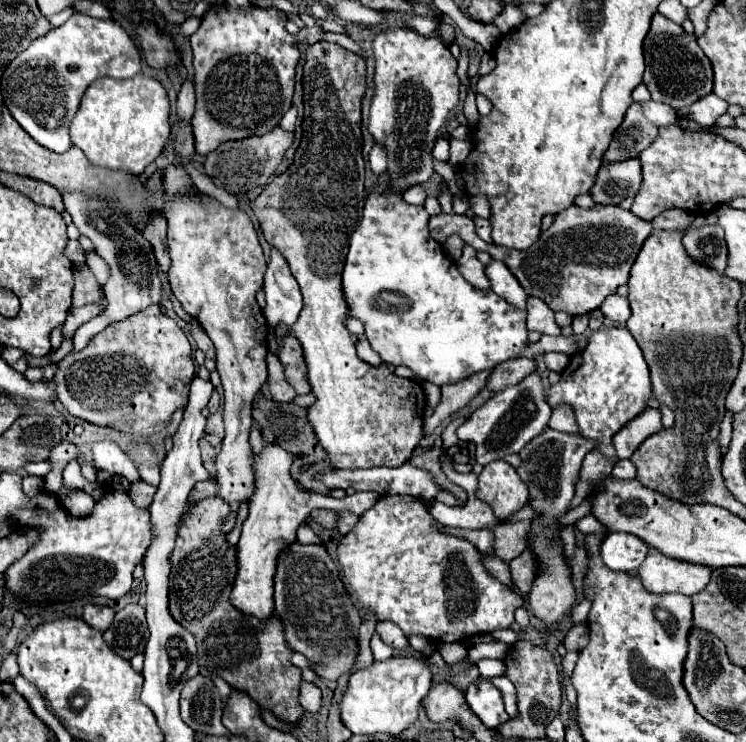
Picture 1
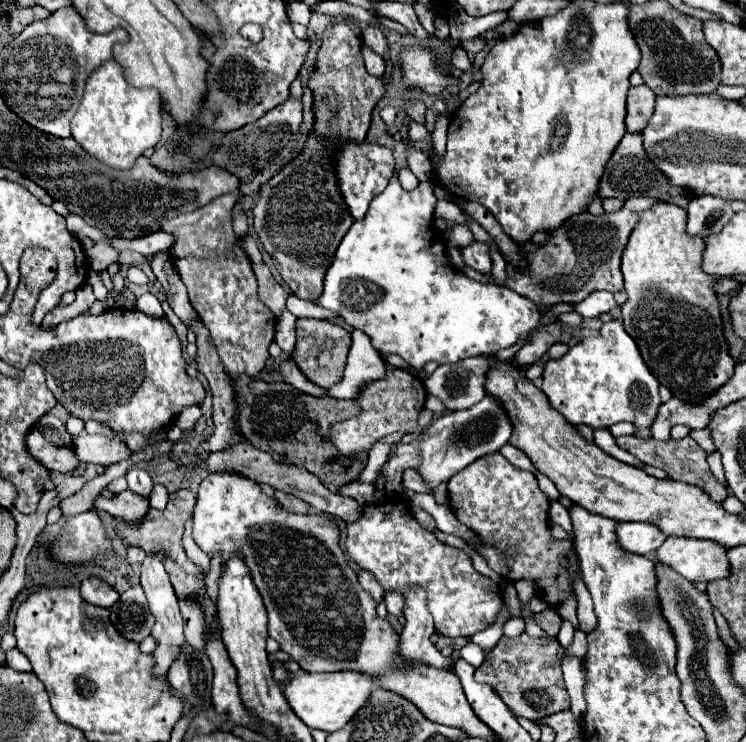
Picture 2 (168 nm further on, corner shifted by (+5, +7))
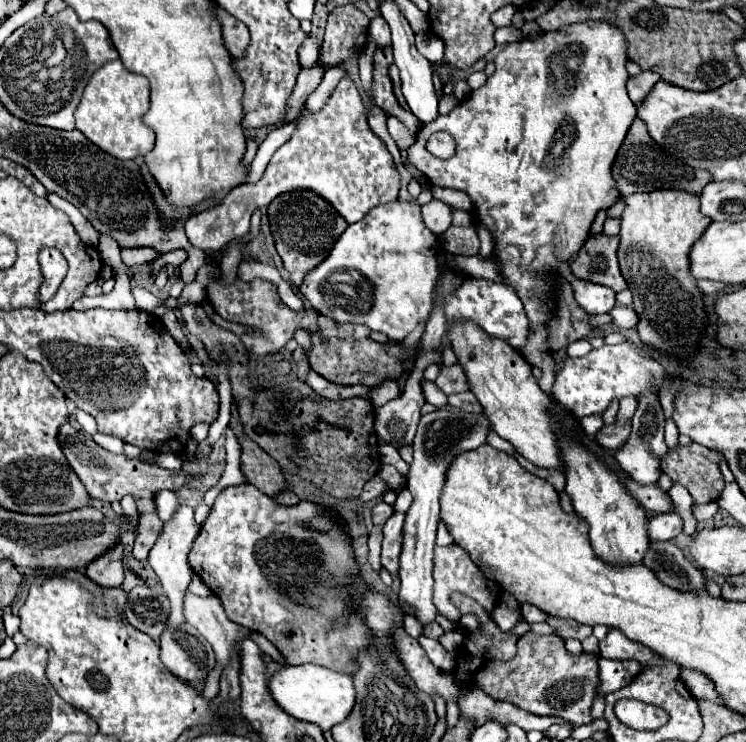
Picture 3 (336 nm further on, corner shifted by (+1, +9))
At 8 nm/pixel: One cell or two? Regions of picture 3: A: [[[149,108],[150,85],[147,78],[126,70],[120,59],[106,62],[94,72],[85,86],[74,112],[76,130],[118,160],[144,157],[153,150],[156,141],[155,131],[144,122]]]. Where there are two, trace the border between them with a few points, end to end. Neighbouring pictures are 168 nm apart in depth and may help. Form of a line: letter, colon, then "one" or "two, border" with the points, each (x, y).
A: one

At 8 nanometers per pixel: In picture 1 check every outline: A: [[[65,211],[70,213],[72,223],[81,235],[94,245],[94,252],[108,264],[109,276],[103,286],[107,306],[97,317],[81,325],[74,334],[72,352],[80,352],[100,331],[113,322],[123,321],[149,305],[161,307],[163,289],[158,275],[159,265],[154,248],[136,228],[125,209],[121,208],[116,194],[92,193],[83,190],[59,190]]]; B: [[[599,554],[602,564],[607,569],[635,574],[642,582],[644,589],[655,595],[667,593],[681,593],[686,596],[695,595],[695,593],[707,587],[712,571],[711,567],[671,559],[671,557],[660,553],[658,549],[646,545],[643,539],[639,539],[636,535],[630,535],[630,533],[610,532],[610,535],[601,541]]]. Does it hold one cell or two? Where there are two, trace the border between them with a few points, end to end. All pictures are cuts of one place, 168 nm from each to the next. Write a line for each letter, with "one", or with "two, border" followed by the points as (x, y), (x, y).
A: one
B: two, border (649, 547), (643, 560), (635, 573)

